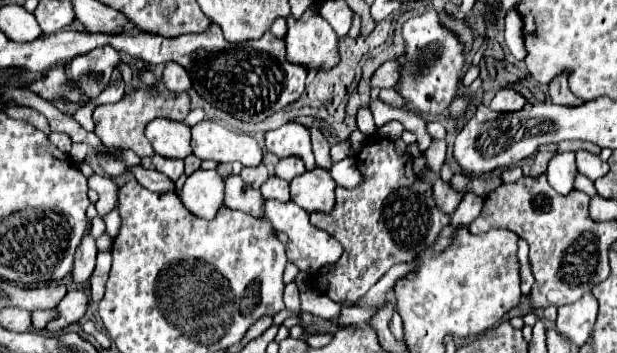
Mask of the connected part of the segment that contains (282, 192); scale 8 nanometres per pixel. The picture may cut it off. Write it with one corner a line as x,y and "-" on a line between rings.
270,176
268,182
260,188
262,196
266,200
278,200
278,202
290,202
290,184
286,180

